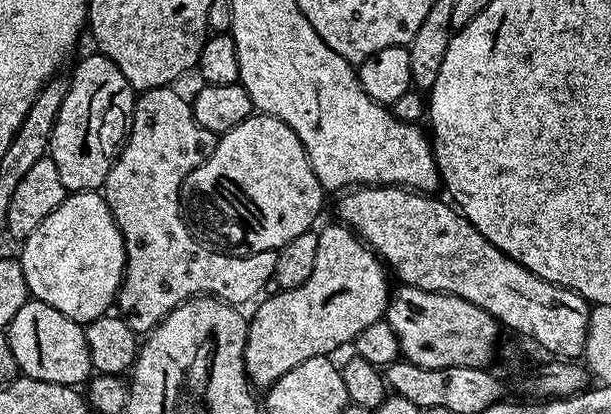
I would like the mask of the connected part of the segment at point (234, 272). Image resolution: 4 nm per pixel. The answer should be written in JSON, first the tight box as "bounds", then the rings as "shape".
{"bounds":[104,86,277,334],"shape":[[[170,86],[147,88],[135,99],[130,135],[126,137],[118,159],[110,165],[104,185],[104,195],[124,238],[126,251],[126,272],[118,287],[116,308],[135,334],[149,334],[173,308],[195,296],[213,296],[215,300],[225,300],[235,306],[243,306],[249,300],[257,301],[276,270],[277,252],[249,252],[247,256],[235,256],[201,243],[190,231],[180,203],[182,183],[192,170],[196,170],[196,166],[210,157],[212,150],[216,150],[218,136],[196,122],[191,101],[174,90]]]}

